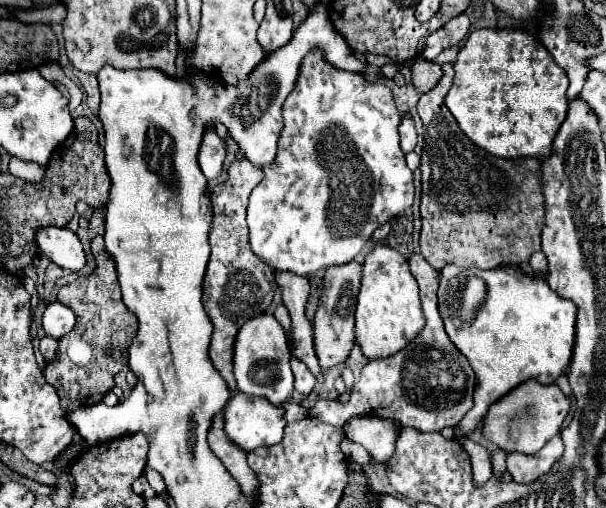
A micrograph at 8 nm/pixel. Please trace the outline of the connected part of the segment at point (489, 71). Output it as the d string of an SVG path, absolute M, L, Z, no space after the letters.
M479 29L473 31L463 49L453 63L455 77L453 85L445 97L445 105L451 115L457 119L459 129L481 149L491 155L503 159L519 159L519 157L539 157L547 159L551 155L553 139L565 121L565 113L569 109L565 91L569 79L565 71L555 65L551 53L543 47L539 39L525 31L509 31L509 29Z

